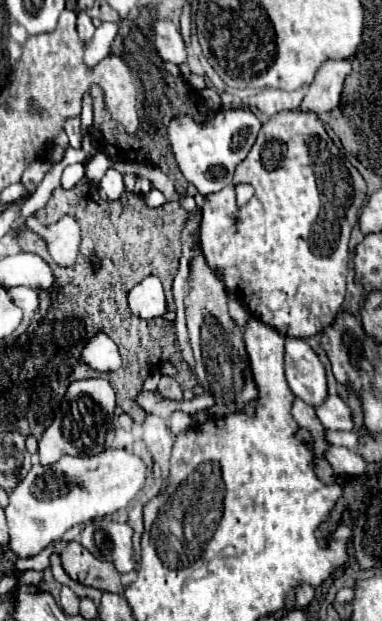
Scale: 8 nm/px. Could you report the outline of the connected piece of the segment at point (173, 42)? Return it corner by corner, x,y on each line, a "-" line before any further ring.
156,19
156,23
154,23
154,45
156,45
158,55
164,61
170,61
174,65
184,63
188,57
182,35
170,19

